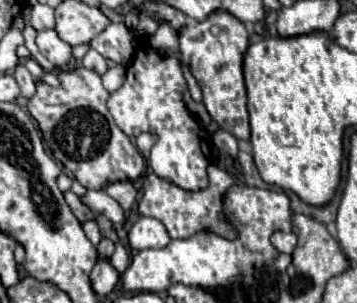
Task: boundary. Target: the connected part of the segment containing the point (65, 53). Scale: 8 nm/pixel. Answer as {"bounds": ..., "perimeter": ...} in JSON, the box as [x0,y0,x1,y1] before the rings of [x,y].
{"bounds":[36,29,72,67],"perimeter":[[[54,29],[38,31],[38,35],[36,35],[36,45],[38,45],[40,53],[42,53],[50,63],[54,63],[56,67],[64,67],[64,65],[68,65],[70,59],[72,59],[70,45],[64,43]]]}

